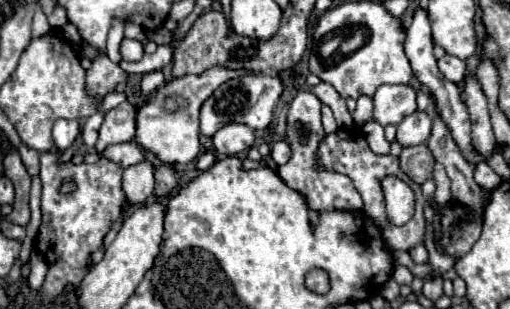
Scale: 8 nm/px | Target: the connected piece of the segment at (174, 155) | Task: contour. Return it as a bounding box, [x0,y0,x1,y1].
[136,67,244,165]

